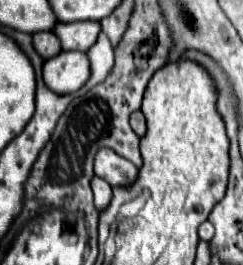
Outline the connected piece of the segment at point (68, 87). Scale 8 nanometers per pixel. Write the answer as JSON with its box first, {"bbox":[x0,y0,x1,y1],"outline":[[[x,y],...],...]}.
{"bbox":[44,52,90,94],"outline":[[[60,52],[56,58],[44,62],[44,82],[56,94],[72,94],[80,90],[90,78],[90,60],[86,52]]]}

